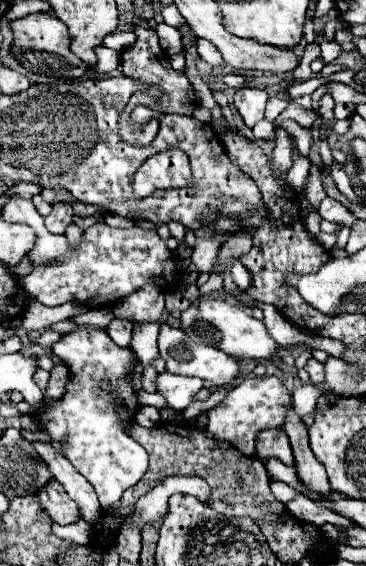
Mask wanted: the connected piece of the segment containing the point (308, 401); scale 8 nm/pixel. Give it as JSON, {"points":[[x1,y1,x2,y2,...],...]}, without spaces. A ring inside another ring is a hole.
{"points":[[298,385,298,387,294,389,294,393,292,393,292,407,294,407,294,411,296,411,300,417,312,413,314,407,316,407,316,399,318,399,320,395,324,395,324,393,316,391,312,385]]}

